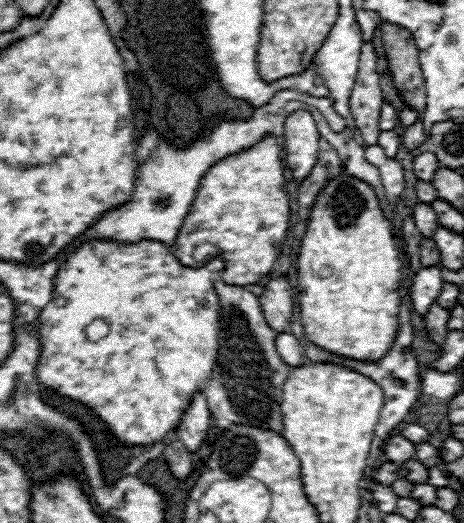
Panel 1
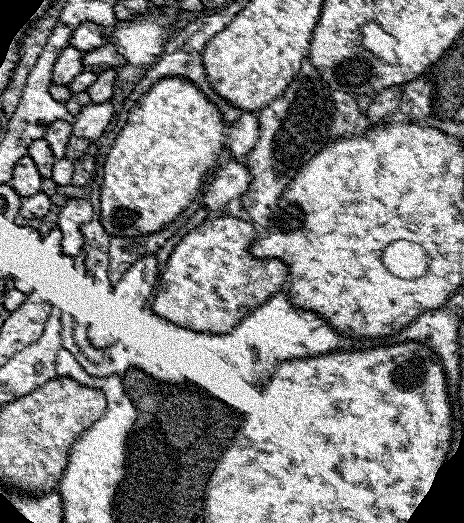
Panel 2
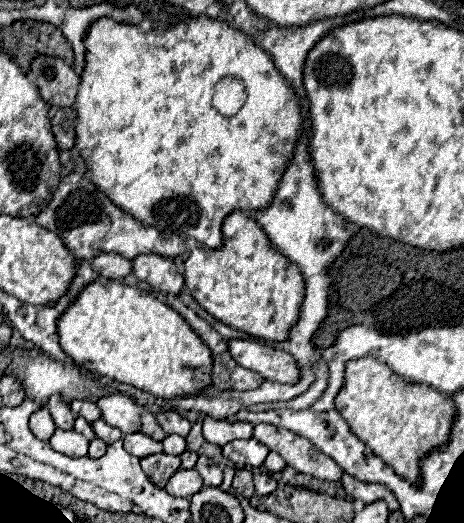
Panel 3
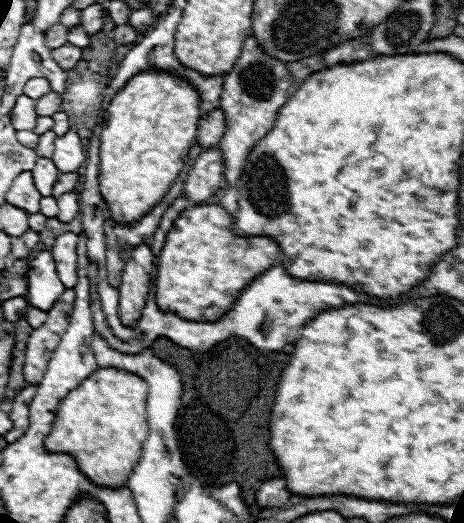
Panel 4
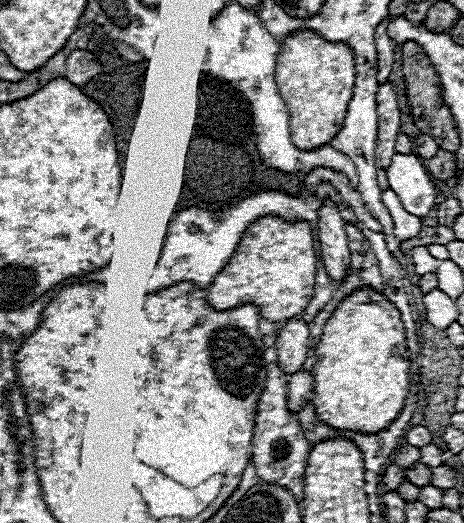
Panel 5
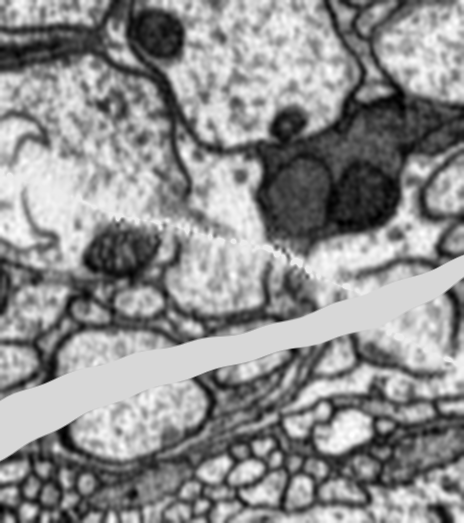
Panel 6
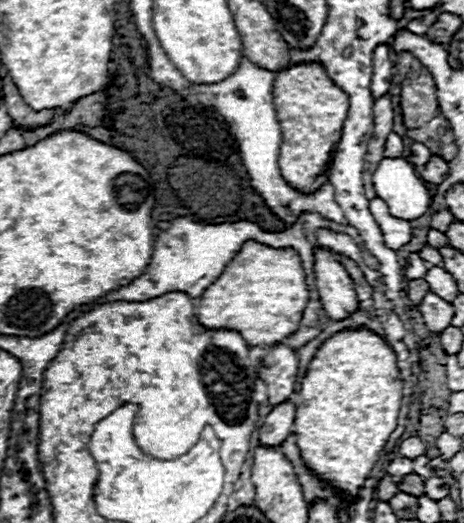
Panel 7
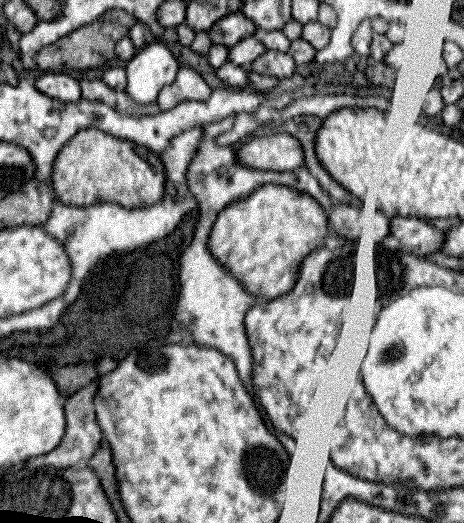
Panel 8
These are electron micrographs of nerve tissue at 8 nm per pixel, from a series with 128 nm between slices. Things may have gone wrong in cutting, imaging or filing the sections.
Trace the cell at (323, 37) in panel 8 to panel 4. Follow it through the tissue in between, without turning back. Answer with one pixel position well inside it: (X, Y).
(48, 103)

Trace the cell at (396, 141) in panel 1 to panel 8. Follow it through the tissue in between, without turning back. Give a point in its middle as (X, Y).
(146, 73)

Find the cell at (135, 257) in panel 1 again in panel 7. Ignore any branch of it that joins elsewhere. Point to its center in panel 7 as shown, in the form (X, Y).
(157, 353)

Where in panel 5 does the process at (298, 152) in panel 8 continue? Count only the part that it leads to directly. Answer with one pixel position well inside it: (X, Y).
(336, 254)

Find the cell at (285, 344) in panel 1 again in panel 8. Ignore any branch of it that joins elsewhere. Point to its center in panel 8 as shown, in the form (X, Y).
(419, 236)

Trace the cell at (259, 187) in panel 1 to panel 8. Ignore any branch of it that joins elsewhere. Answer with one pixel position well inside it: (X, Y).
(271, 233)

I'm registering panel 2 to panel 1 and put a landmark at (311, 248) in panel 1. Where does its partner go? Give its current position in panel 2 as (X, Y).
(164, 223)

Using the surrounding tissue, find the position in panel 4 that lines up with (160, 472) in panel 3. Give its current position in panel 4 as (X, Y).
(19, 200)

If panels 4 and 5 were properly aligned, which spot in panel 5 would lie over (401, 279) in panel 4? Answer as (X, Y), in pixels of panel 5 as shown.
(60, 296)

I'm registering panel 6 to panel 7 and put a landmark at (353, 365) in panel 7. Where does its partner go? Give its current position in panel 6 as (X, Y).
(154, 408)

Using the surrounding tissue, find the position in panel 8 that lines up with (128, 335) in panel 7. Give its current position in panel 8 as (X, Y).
(278, 372)

